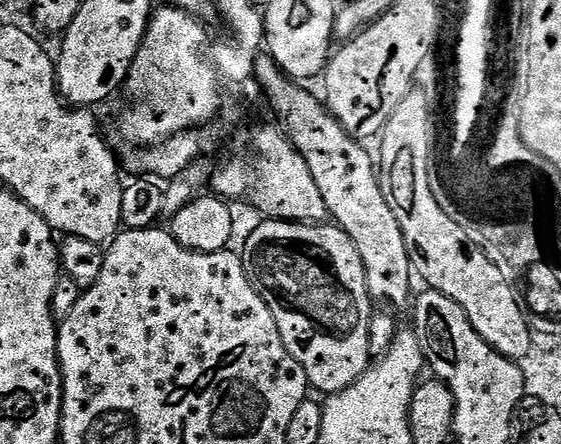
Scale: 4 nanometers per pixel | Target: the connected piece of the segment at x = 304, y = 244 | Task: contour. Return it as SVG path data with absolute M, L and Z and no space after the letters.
M268 218L260 222L262 224L246 238L245 249L239 252L247 278L251 286L255 286L259 298L267 302L267 310L271 310L287 350L295 362L303 366L310 385L324 394L341 392L357 381L371 363L369 339L375 305L367 290L363 258L359 258L355 242L332 222L298 224L292 220Z

